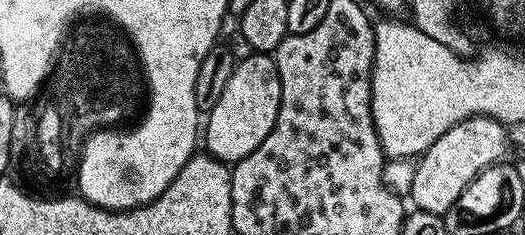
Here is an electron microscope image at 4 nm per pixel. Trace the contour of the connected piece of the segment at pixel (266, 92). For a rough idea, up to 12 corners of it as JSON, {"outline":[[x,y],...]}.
{"outline":[[256,51],[234,64],[203,121],[218,161],[251,155],[275,127],[276,60]]}

